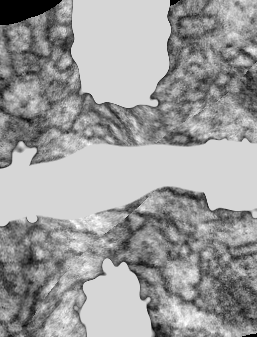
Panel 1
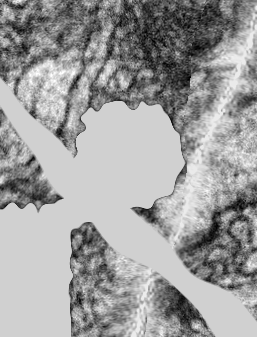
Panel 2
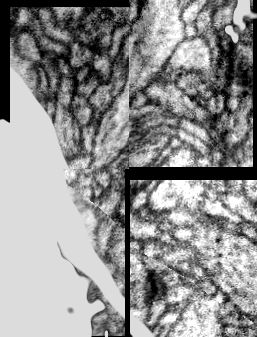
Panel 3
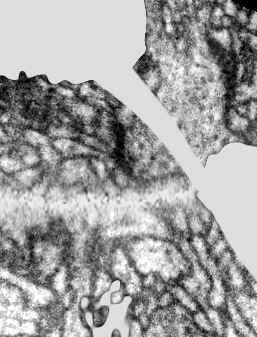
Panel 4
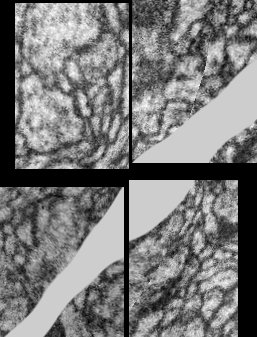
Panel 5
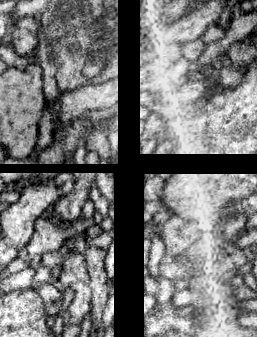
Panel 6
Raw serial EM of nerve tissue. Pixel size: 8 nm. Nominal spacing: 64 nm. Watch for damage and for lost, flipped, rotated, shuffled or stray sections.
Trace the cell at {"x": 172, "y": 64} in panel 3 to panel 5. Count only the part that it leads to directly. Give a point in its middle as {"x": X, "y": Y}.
{"x": 192, "y": 82}

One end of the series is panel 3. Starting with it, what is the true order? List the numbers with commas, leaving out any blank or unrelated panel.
3, 1, 5, 4, 2, 6

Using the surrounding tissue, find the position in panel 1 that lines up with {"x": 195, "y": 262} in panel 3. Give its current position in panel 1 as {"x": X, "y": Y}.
{"x": 217, "y": 74}

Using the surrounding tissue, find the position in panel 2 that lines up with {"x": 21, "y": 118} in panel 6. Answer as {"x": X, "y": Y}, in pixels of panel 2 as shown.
{"x": 45, "y": 112}

